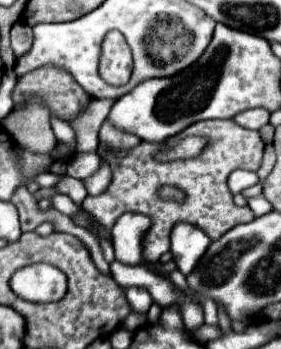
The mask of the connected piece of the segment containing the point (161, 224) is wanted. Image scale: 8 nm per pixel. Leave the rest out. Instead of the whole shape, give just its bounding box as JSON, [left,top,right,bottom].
[82,119,264,263]

